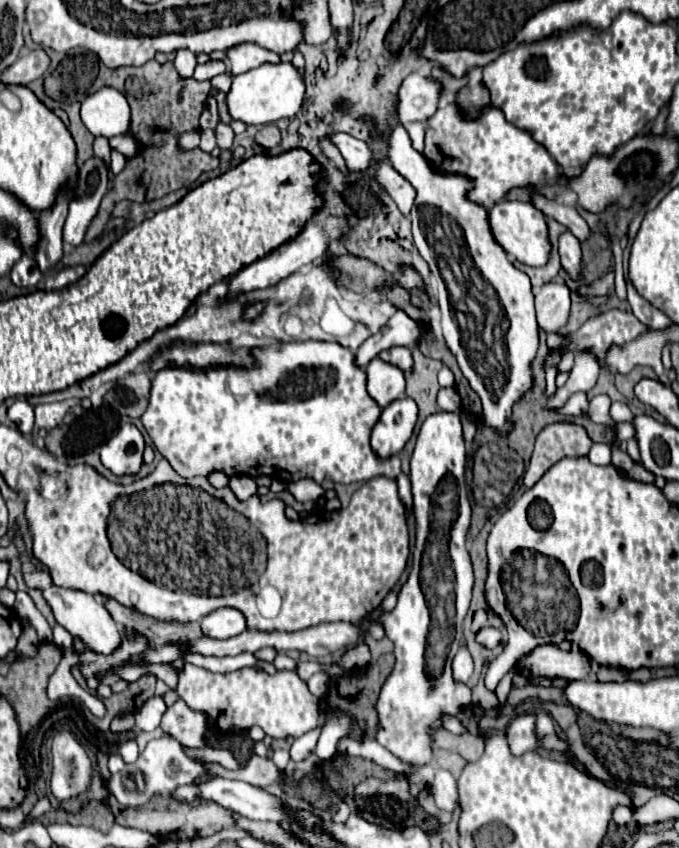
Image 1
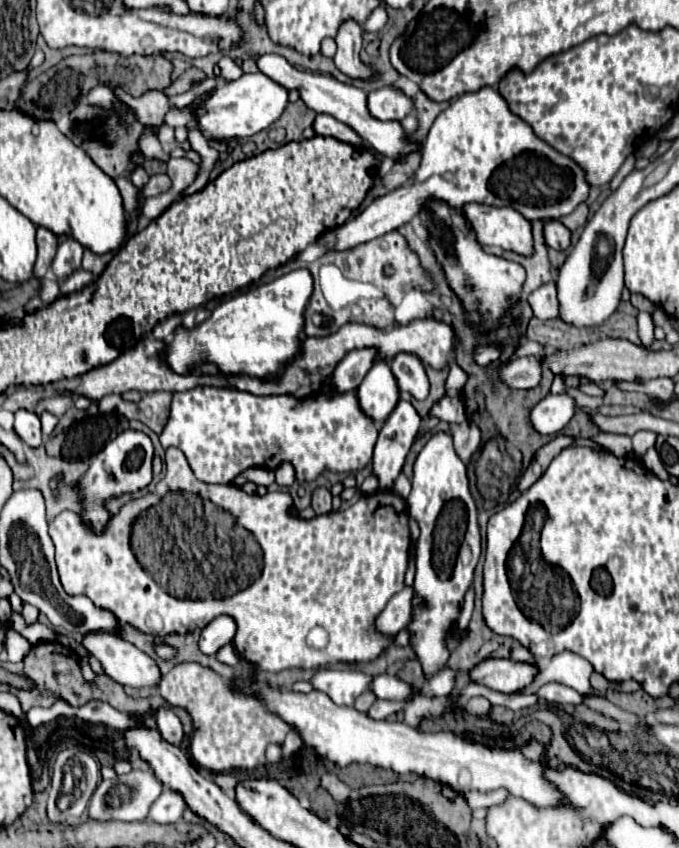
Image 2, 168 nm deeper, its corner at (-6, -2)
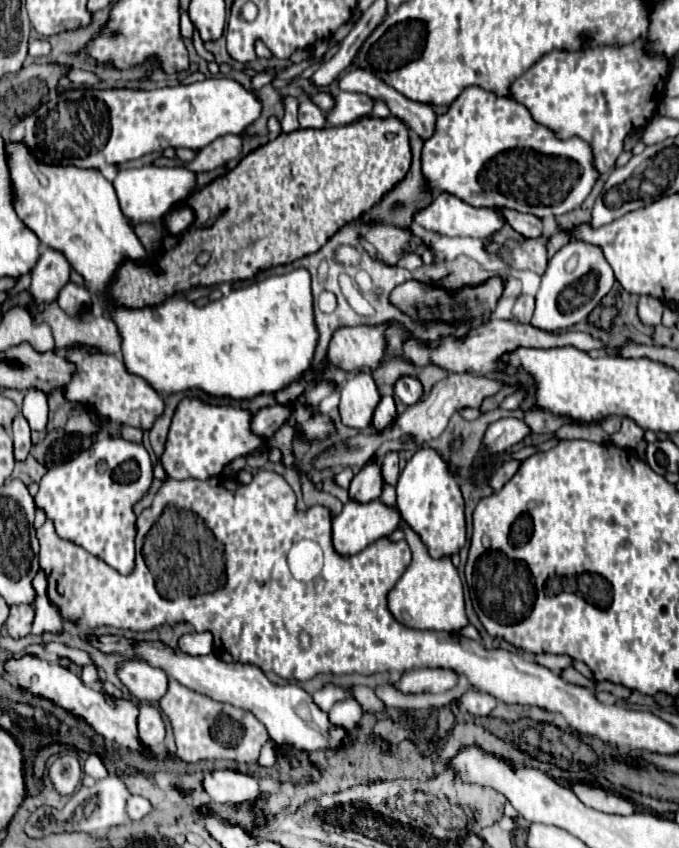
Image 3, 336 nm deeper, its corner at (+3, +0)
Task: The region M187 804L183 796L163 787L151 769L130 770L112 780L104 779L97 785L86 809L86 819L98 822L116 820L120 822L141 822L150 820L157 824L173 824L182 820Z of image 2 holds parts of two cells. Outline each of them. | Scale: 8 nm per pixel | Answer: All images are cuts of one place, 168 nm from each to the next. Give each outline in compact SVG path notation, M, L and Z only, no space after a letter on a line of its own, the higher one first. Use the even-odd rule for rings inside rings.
M151 769L130 770L112 780L104 779L97 785L86 809L86 819L98 822L116 820L120 822L141 822L148 820L149 809L161 795L163 786Z
M163 787L161 795L151 804L148 820L157 824L173 824L182 820L187 804L183 801L183 796L174 790Z

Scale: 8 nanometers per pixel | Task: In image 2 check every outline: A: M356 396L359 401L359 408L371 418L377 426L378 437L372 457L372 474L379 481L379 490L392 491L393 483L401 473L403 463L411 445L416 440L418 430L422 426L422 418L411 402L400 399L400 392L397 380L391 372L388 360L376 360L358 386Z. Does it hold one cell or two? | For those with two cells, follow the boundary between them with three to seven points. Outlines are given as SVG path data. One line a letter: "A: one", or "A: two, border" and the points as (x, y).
A: two, border (400, 399), (389, 413), (379, 426)

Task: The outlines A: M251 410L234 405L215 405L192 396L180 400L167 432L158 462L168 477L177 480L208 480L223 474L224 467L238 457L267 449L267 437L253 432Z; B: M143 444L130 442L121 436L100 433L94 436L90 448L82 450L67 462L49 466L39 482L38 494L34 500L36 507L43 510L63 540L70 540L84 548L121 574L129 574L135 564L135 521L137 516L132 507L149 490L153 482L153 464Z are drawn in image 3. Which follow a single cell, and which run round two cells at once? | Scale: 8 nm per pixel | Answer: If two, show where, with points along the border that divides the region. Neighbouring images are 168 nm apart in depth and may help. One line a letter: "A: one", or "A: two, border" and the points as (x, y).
A: one
B: one

